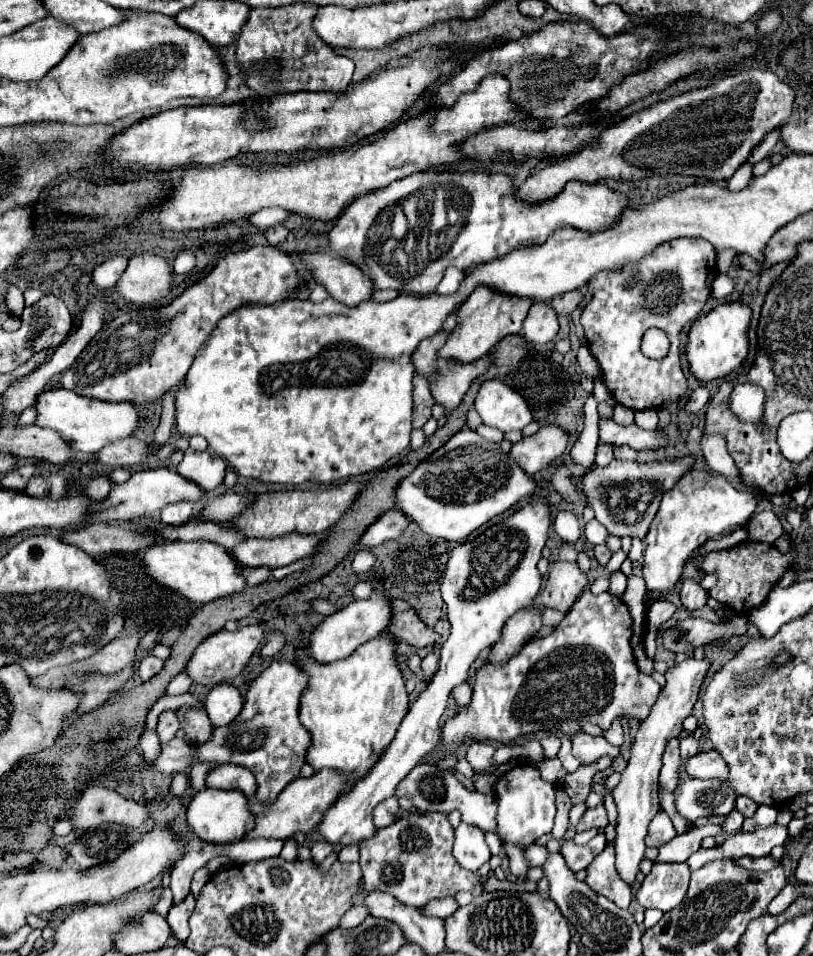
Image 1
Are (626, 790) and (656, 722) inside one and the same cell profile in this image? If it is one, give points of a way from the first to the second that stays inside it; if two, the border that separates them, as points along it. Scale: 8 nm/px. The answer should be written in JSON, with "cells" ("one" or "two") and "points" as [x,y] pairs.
{"cells":"one","points":[[642,756]]}

